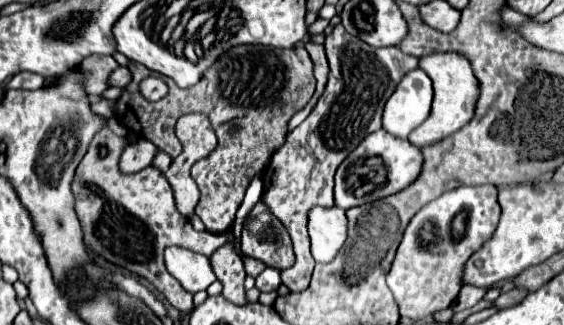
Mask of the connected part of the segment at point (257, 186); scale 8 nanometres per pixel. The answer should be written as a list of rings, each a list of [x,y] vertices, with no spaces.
[[[261,174],[254,176],[253,179],[251,180],[246,190],[243,202],[236,213],[236,217],[232,226],[232,232],[236,237],[235,246],[240,253],[241,253],[240,250],[241,231],[243,228],[243,222],[249,215],[249,212],[259,201],[263,193],[264,182],[262,183],[262,180],[263,180],[263,176]]]

